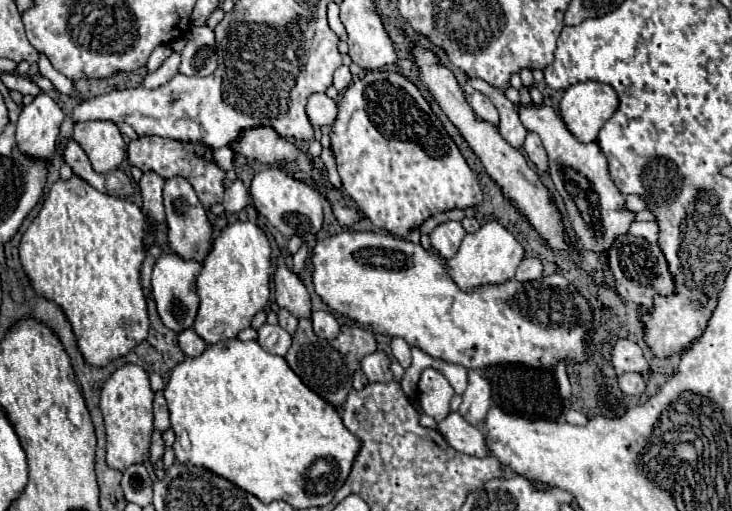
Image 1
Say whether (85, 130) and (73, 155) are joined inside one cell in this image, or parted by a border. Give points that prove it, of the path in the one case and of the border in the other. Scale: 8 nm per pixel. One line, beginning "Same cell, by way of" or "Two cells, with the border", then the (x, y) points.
Two cells, with the border (73, 138), (88, 156), (92, 169), (96, 173), (105, 176)

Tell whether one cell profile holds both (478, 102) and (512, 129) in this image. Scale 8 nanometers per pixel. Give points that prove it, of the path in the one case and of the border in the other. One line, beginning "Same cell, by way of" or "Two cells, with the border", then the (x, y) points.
Two cells, with the border (476, 91), (481, 91), (486, 95), (498, 110), (498, 126)

